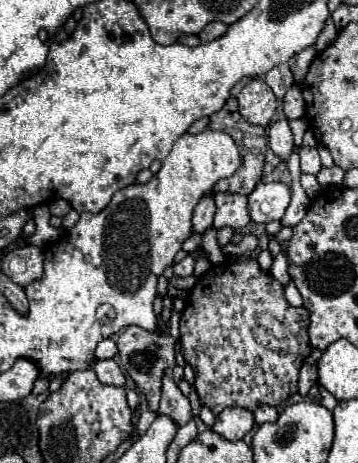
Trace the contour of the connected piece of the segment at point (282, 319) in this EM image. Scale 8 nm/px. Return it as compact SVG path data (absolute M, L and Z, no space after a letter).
M254 258L224 262L198 278L190 290L180 320L180 346L184 358L196 370L196 392L202 406L220 414L224 408L240 406L256 410L262 404L278 406L298 392L298 374L312 348L308 342L308 310L292 308L284 298L284 286L268 272L262 272Z

